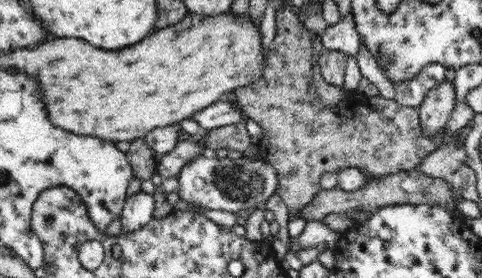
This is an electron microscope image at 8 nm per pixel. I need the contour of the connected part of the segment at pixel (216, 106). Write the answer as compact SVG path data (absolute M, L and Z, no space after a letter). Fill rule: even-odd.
M218 99L201 110L195 111L190 118L198 123L200 129L209 130L236 123L242 114L240 111L241 108L236 108L225 99Z

